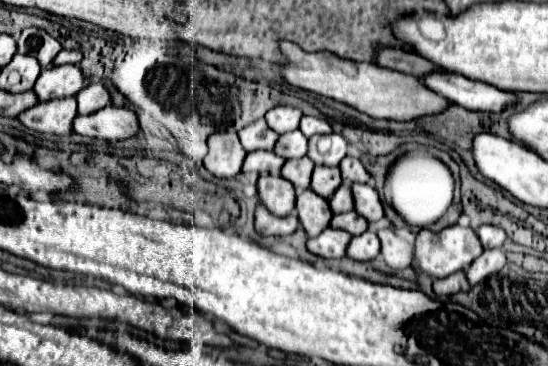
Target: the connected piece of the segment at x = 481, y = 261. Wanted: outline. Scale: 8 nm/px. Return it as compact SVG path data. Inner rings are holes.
M484 250L466 270L468 282L474 286L476 282L480 282L482 278L488 278L496 272L502 270L502 266L506 264L506 256L502 250Z

